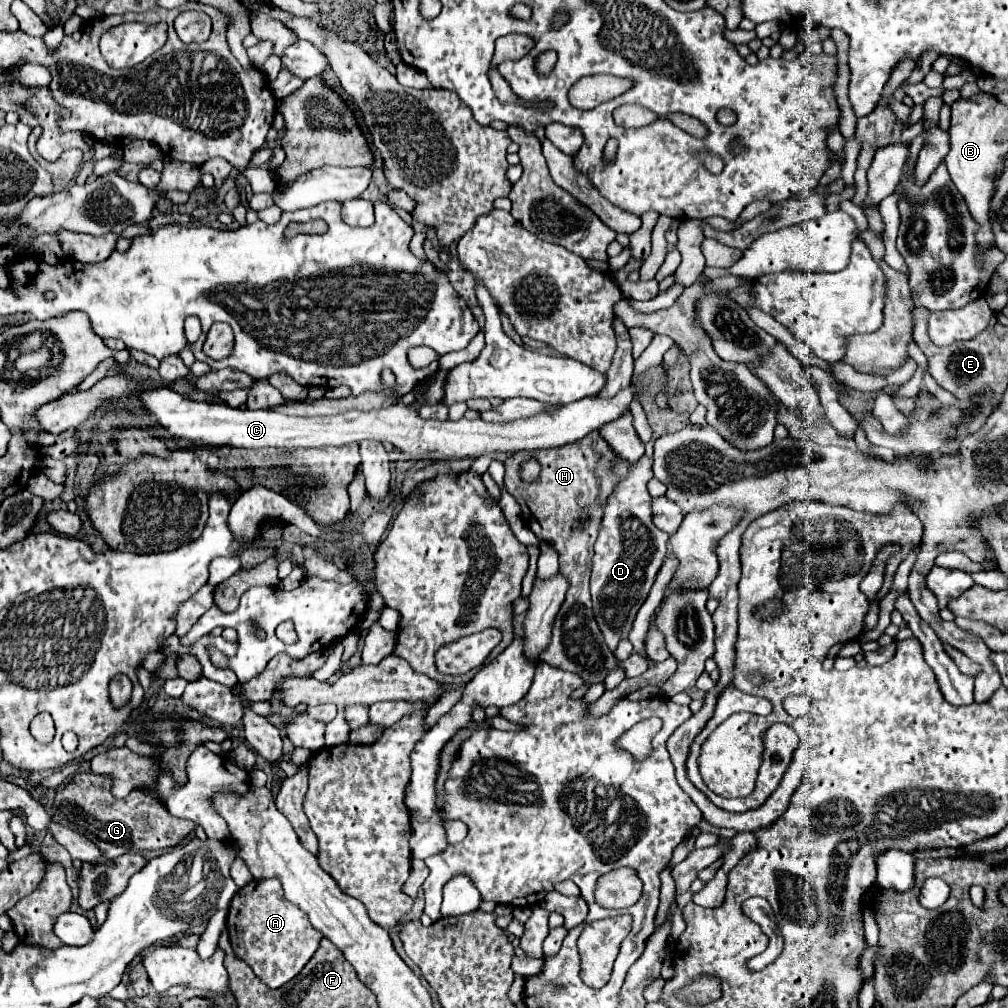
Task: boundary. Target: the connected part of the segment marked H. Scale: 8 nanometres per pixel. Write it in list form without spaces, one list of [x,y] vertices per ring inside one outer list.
[[[598,432],[588,434],[582,442],[574,442],[574,446],[562,446],[562,450],[542,450],[542,454],[532,454],[542,466],[542,474],[534,482],[526,482],[520,478],[520,464],[526,462],[524,454],[510,456],[506,466],[504,484],[506,490],[516,498],[522,508],[522,516],[530,530],[540,538],[556,546],[560,552],[560,572],[568,576],[570,588],[566,594],[566,602],[558,612],[550,646],[542,652],[542,660],[550,666],[578,674],[584,684],[592,686],[604,682],[606,674],[618,668],[616,656],[608,650],[604,636],[594,620],[592,602],[590,602],[590,566],[592,566],[592,546],[598,538],[600,520],[602,520],[602,504],[608,494],[614,492],[614,486],[624,478],[626,470],[630,470],[628,462],[618,462],[602,442]]]

